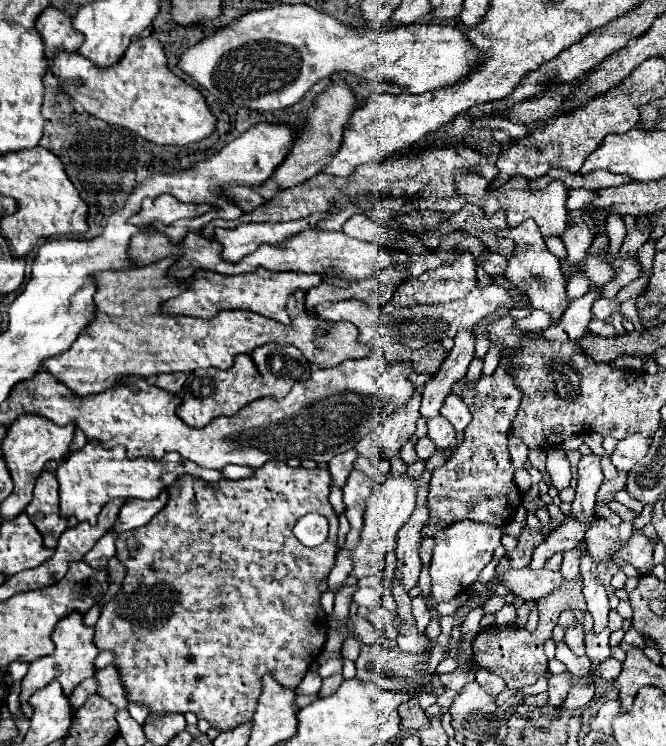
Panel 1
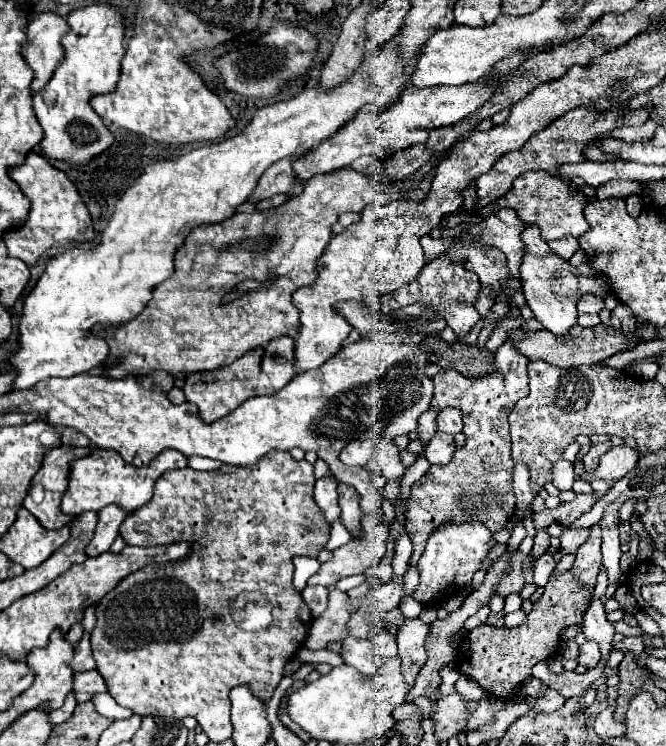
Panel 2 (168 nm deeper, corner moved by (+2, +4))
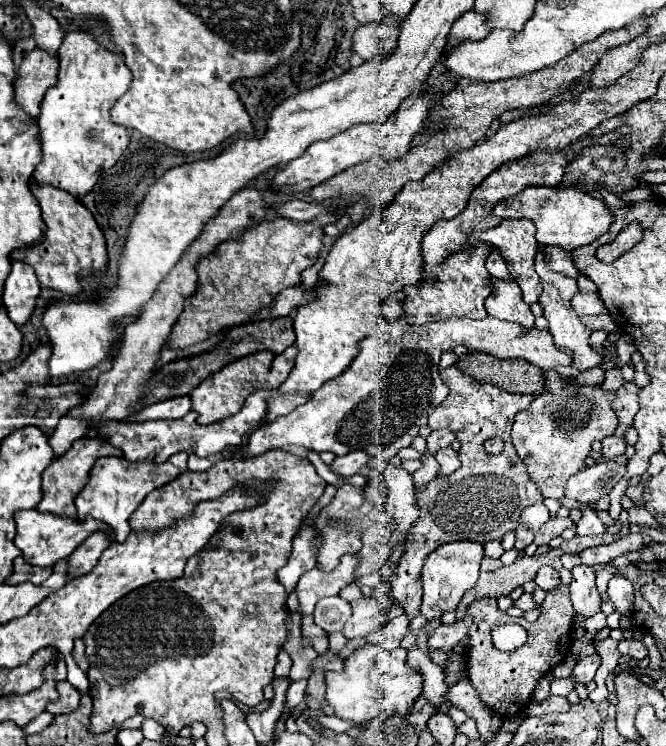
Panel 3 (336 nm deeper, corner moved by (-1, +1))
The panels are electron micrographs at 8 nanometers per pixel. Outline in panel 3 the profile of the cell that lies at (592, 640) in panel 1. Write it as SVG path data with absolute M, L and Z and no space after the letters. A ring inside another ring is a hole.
M598 653L588 655L588 657L584 657L584 659L580 659L580 661L576 663L572 675L576 677L578 683L584 683L584 685L586 685L586 683L590 683L590 681L594 679L594 673L596 673L598 665L600 665L600 655L598 655Z

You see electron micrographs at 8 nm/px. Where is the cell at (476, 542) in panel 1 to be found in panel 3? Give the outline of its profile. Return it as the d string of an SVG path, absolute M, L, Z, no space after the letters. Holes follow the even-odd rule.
M452 541L452 543L444 543L438 549L434 549L426 557L426 563L422 569L424 595L422 595L420 613L426 619L438 619L444 611L456 609L462 595L476 585L482 557L484 557L484 545L476 541Z

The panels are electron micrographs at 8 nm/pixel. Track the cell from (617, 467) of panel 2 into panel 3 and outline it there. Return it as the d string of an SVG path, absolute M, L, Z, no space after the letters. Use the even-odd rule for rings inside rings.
M598 461L572 475L566 481L566 497L578 503L596 503L600 497L608 495L612 487L624 477L626 465L616 461Z

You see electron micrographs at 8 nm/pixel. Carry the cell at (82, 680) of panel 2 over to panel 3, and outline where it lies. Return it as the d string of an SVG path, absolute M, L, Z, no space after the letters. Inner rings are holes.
M60 681L56 689L58 689L60 697L58 697L56 703L48 705L48 711L54 713L54 715L76 711L76 707L80 705L80 693L78 693L78 689L74 685L70 685L68 681Z

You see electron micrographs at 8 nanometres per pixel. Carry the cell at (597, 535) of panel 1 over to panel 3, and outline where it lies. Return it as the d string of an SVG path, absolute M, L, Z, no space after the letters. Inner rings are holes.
M578 565L572 569L572 581L570 581L570 597L576 615L588 619L600 609L600 593L596 589L596 571L586 565Z

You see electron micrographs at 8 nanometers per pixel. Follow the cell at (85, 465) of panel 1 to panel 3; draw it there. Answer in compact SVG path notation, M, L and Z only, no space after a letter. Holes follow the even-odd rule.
M176 453L172 455L172 459L164 461L164 463L130 463L124 457L100 457L90 475L88 475L88 483L86 487L78 493L76 497L76 509L78 509L78 519L84 517L94 517L104 521L106 525L110 525L114 529L115 541L124 543L124 539L130 535L130 525L128 519L130 515L138 509L138 505L144 501L144 497L162 487L164 483L176 479L180 473L186 471L186 457L184 453Z

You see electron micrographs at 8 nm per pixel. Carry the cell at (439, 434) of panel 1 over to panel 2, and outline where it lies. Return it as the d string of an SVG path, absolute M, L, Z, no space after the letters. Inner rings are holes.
M437 432L437 434L433 436L433 440L429 442L429 446L425 448L425 458L427 458L431 464L443 466L443 464L449 464L449 462L451 462L453 452L455 452L453 436L445 436L443 432Z

